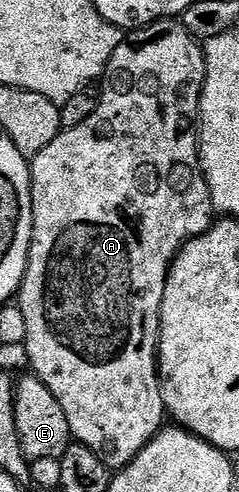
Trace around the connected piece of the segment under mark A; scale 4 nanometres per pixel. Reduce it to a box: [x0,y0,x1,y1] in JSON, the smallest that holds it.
[16,20,216,472]

